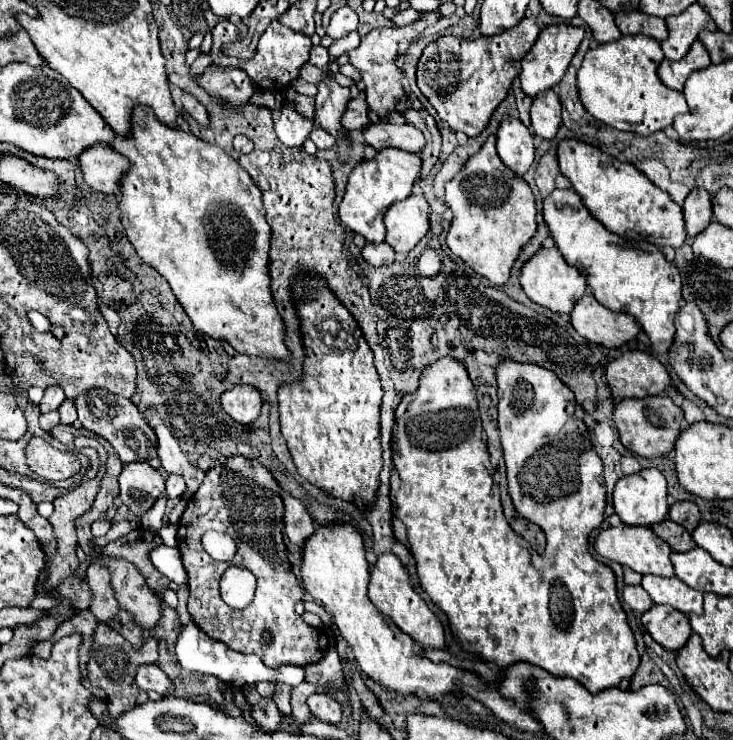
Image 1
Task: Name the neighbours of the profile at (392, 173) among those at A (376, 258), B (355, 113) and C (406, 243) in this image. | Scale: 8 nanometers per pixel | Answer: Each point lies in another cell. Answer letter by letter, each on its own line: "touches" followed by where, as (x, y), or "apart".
A: touches (376, 242)
B: apart
C: touches (387, 210)

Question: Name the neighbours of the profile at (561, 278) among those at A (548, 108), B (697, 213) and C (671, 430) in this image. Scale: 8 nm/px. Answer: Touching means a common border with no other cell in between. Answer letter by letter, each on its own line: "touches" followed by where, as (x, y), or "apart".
A: apart
B: apart
C: apart

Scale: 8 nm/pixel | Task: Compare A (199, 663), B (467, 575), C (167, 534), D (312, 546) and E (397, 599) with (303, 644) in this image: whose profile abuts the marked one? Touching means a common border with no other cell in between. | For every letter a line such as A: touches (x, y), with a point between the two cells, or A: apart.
A: touches (240, 651)
B: apart
C: touches (176, 536)
D: touches (301, 584)
E: apart

